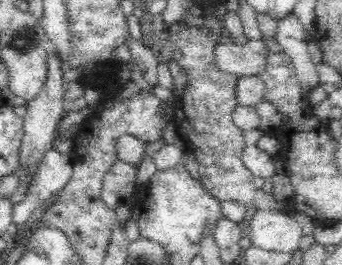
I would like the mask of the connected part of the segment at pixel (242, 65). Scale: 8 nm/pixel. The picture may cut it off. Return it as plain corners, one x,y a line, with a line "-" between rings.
222,39
215,47
214,55
216,67
221,72
240,78
258,75
263,70
267,48
261,39
242,45

